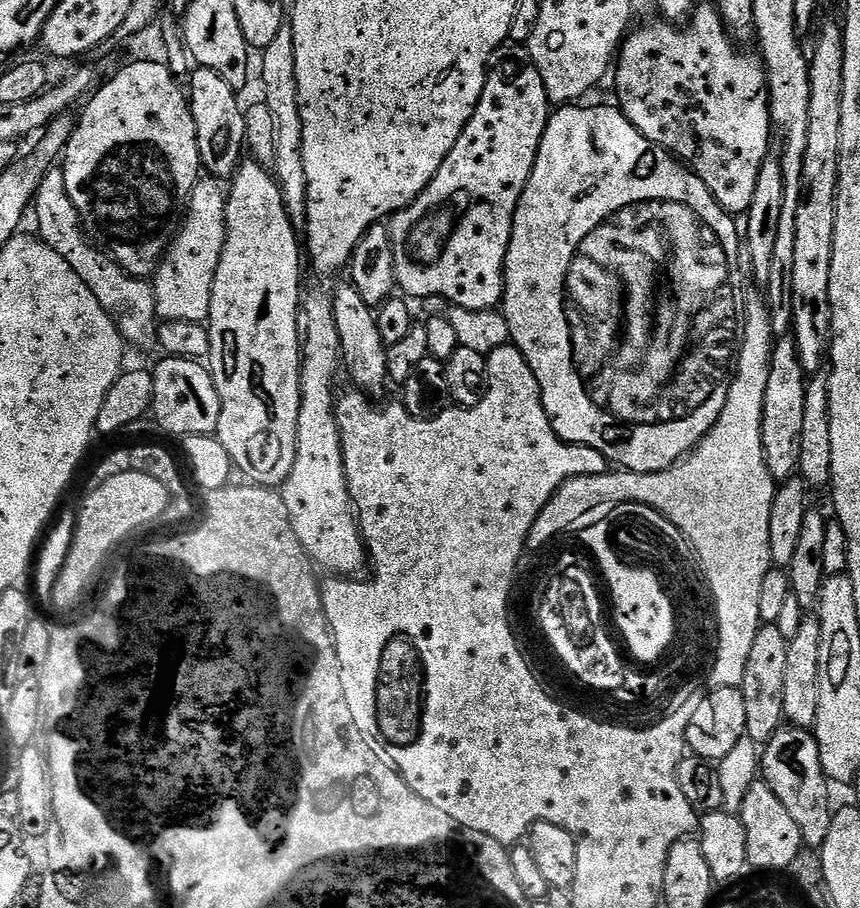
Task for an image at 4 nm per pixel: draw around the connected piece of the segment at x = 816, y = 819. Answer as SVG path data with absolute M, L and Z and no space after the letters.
M781 726L763 745L759 762L764 783L770 786L770 790L774 790L774 794L778 794L790 818L798 822L805 845L817 850L823 848L826 834L830 834L834 812L828 809L830 781L822 770L815 735L807 728Z

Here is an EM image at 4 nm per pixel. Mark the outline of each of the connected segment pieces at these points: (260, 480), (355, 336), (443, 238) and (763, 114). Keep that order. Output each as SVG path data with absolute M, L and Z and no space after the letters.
M248 158L241 163L240 167L236 169L236 175L231 177L230 184L232 184L232 189L229 187L227 189L227 204L225 206L225 246L222 250L221 261L218 262L217 273L214 275L213 282L213 293L210 294L210 308L209 314L206 317L206 327L208 329L209 334L209 352L206 357L207 367L210 369L212 373L212 381L214 382L214 386L218 390L218 398L220 399L220 421L218 422L218 426L216 427L216 431L214 433L217 440L222 442L222 446L226 446L226 454L230 454L230 458L232 459L233 465L237 469L240 468L244 472L252 472L251 479L255 481L255 483L266 487L266 488L275 488L279 489L285 482L286 478L290 474L290 470L294 466L294 458L296 457L296 431L298 430L298 410L300 409L300 362L302 359L302 329L300 326L300 302L302 299L302 283L300 284L300 268L296 263L300 260L300 252L302 256L302 244L296 241L296 236L298 236L297 229L293 228L292 223L290 222L290 218L288 217L288 211L286 210L286 206L282 202L282 194L280 193L280 188L276 185L276 177L273 175L271 171L265 165L257 162L255 159Z
M345 282L340 289L335 289L332 305L334 306L334 326L338 326L338 338L342 342L343 363L348 368L348 376L353 380L355 387L369 397L383 390L384 384L389 383L388 371L386 370L386 354L388 345L382 342L382 334L378 334L378 322L376 312L362 302L362 294L351 283Z
M527 47L512 49L513 52L504 50L499 53L466 130L462 130L458 142L454 142L454 150L450 150L438 174L434 174L426 190L418 194L413 204L395 212L390 218L388 233L394 246L396 283L405 297L417 296L420 300L428 300L431 296L441 296L449 300L449 305L466 310L496 310L501 307L504 263L512 237L514 214L534 170L538 146L550 115L550 101L542 74L538 74L538 66L534 66Z
M704 2L697 3L692 9L690 19L687 21L688 29L683 32L683 27L677 26L672 22L659 22L660 24L648 24L645 28L629 31L625 35L618 49L618 63L614 68L614 76L616 72L616 96L618 107L623 112L624 117L637 128L643 136L650 142L654 142L659 148L664 148L667 152L671 152L677 160L683 162L687 167L691 168L700 180L710 190L710 194L729 214L747 213L750 201L754 198L754 186L758 182L758 170L762 170L762 162L767 158L770 145L768 139L774 132L772 122L772 105L768 99L768 82L764 70L764 61L760 59L755 51L743 52L740 48L735 48L734 37L731 32L724 26L724 19L716 10L715 3Z

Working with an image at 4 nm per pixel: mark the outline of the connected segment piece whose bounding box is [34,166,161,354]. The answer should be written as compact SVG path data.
M54 166L42 178L42 182L36 191L34 201L34 216L36 212L36 228L39 239L45 240L66 262L70 262L74 274L86 282L90 294L102 302L102 306L108 311L112 319L116 321L116 327L120 329L120 335L129 345L138 346L141 351L151 353L151 348L157 347L161 321L157 317L156 298L153 285L147 279L127 275L123 268L101 250L90 239L80 223L80 215L70 202L70 194L66 190L66 178L63 167Z

